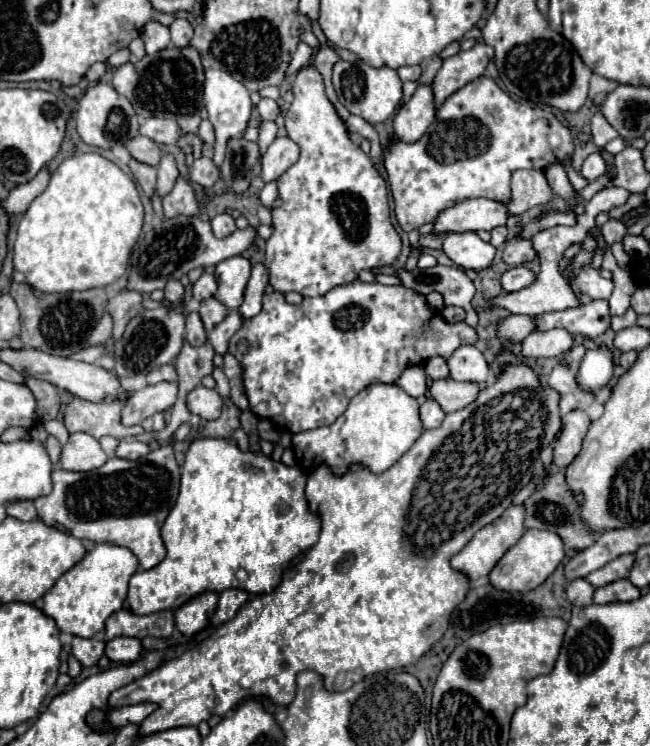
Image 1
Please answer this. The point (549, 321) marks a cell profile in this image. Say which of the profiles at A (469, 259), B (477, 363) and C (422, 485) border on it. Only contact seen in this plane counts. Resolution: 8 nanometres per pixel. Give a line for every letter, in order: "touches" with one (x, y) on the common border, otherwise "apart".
A: apart
B: apart
C: apart

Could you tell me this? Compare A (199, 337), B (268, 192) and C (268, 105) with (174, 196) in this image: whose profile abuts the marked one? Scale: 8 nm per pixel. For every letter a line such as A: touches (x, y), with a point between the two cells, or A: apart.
A: apart
B: apart
C: apart

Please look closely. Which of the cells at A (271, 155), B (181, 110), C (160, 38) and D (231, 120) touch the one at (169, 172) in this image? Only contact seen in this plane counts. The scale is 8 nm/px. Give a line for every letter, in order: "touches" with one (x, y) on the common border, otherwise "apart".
A: apart
B: apart
C: apart
D: apart

